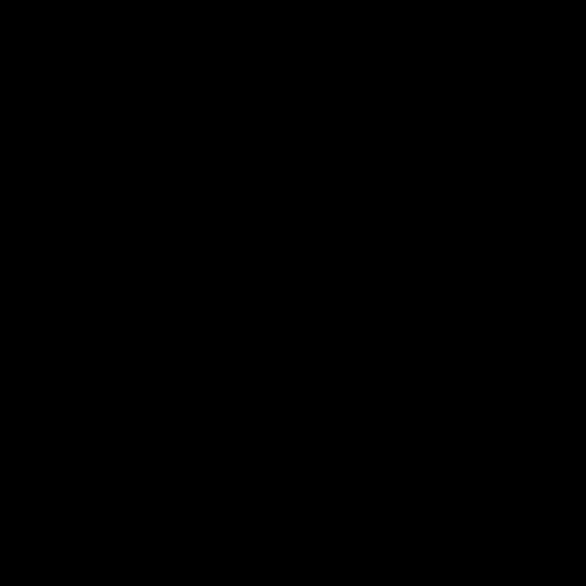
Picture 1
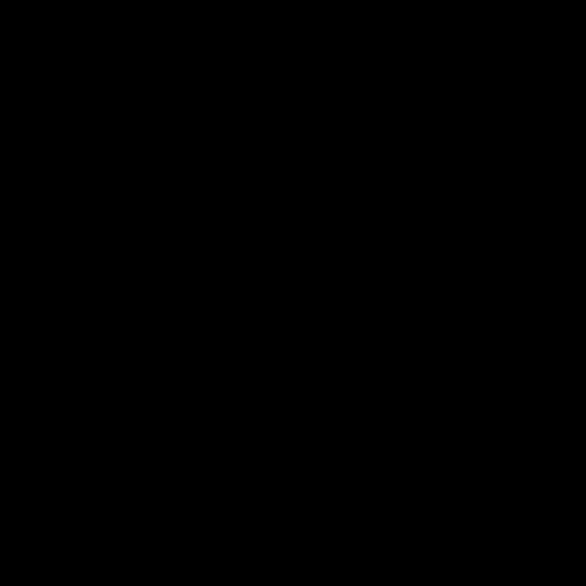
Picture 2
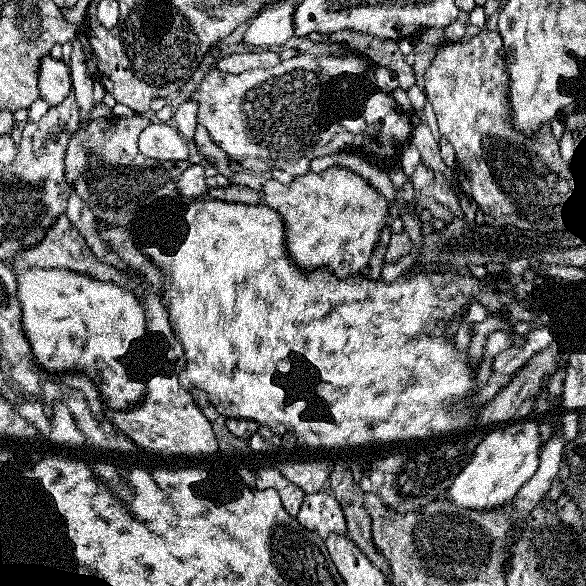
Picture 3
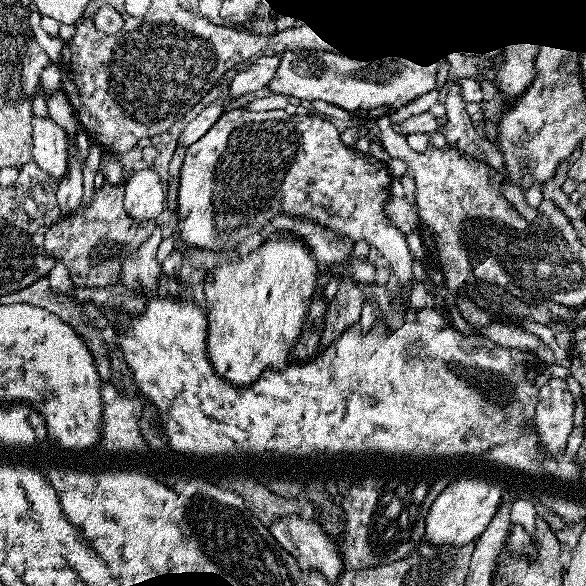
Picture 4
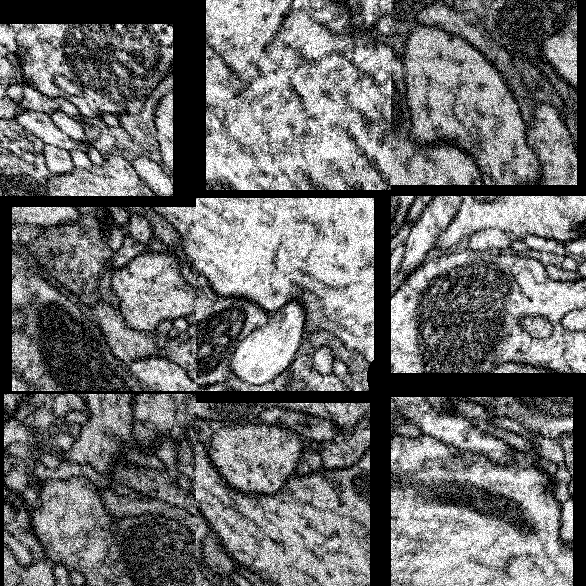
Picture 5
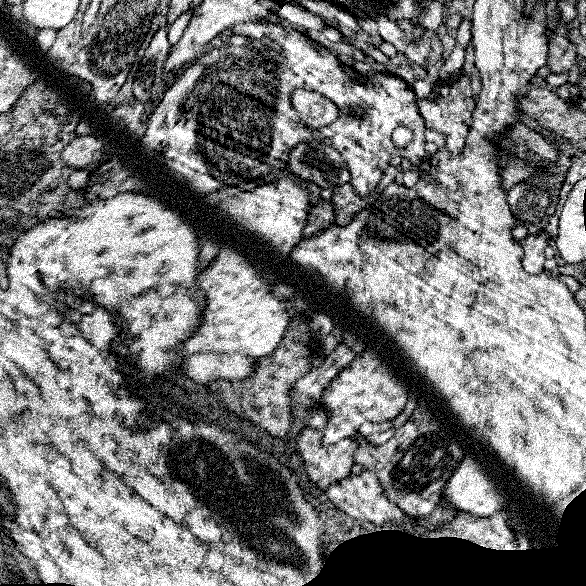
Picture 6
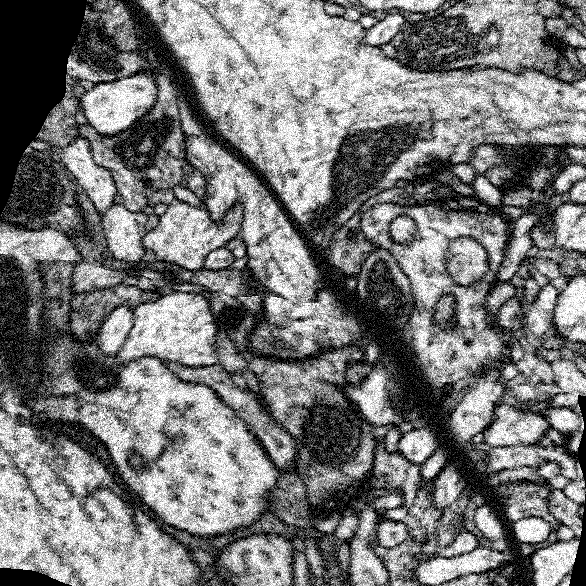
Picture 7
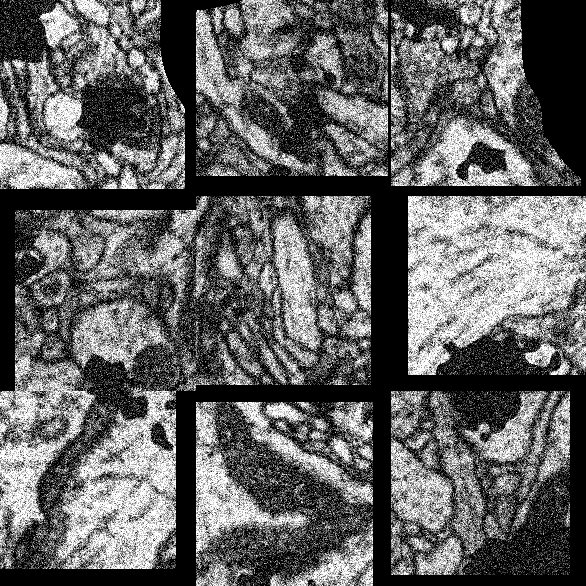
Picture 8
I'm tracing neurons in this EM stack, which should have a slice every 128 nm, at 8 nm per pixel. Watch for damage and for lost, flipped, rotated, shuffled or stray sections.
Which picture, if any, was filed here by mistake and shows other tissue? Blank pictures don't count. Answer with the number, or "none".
none

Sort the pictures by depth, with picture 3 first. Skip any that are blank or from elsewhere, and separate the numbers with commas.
3, 4, 5, 6, 7, 8

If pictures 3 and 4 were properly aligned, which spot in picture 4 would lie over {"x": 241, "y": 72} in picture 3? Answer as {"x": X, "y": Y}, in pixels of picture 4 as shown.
{"x": 245, "y": 103}

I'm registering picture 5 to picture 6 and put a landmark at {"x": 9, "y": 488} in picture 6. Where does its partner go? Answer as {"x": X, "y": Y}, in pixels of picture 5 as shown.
{"x": 231, "y": 176}

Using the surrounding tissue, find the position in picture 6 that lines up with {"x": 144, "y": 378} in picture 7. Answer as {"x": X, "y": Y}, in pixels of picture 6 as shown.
{"x": 188, "y": 321}

